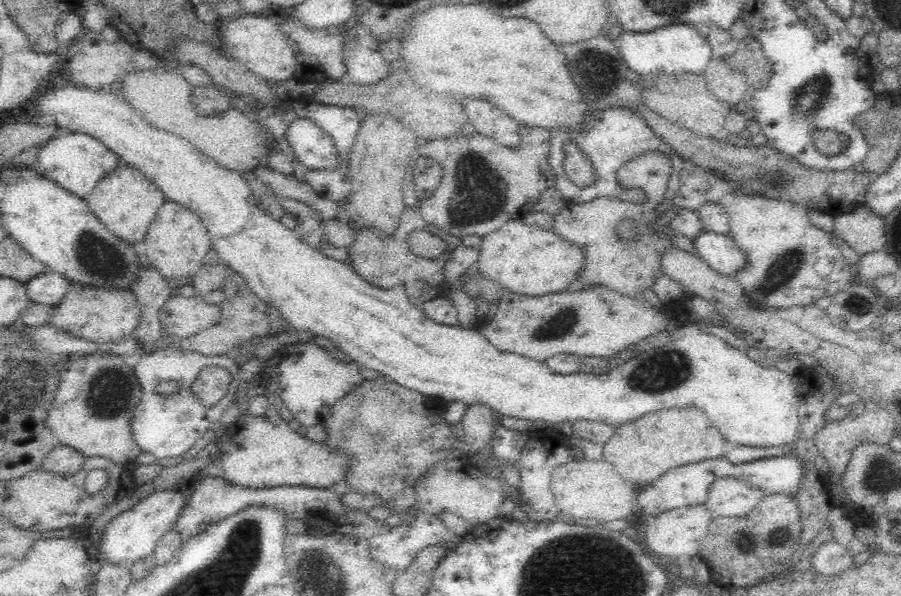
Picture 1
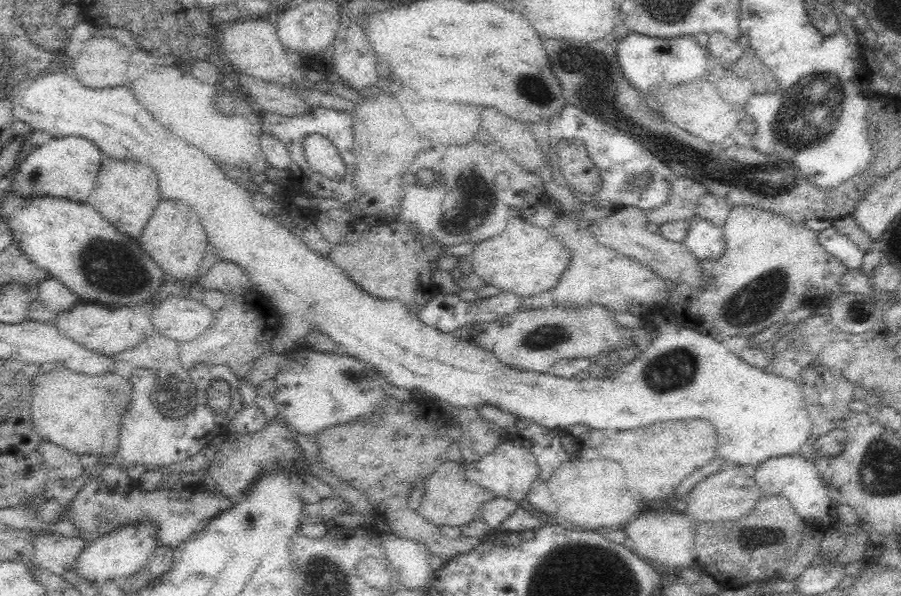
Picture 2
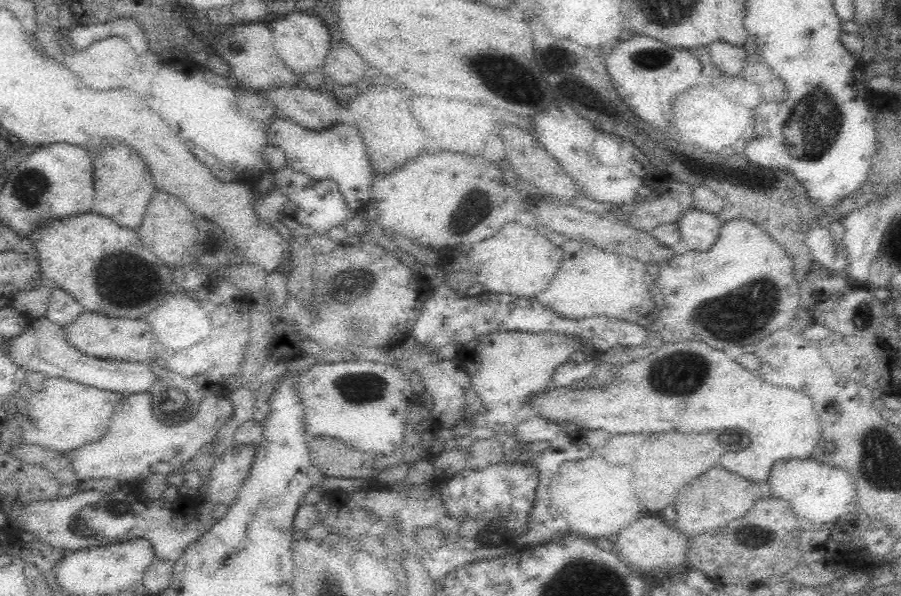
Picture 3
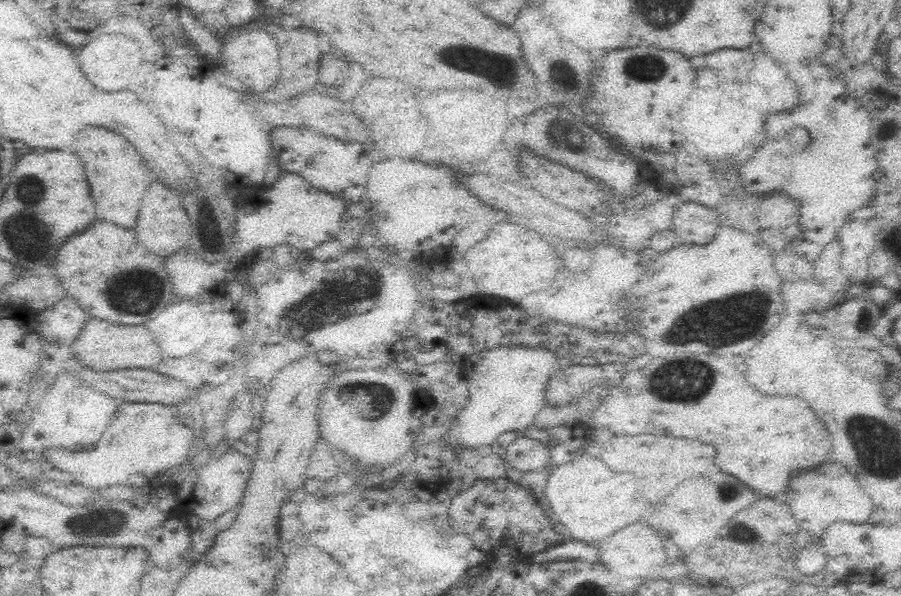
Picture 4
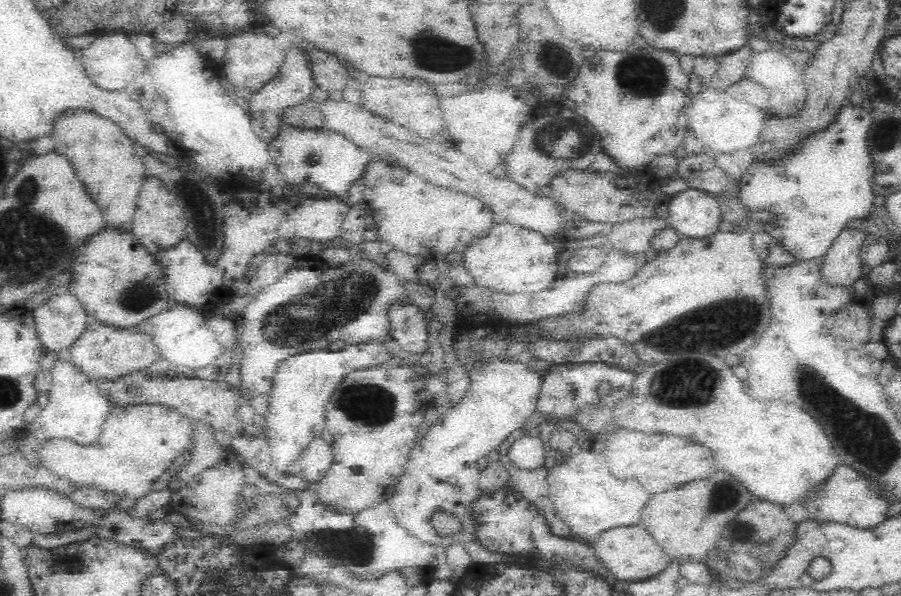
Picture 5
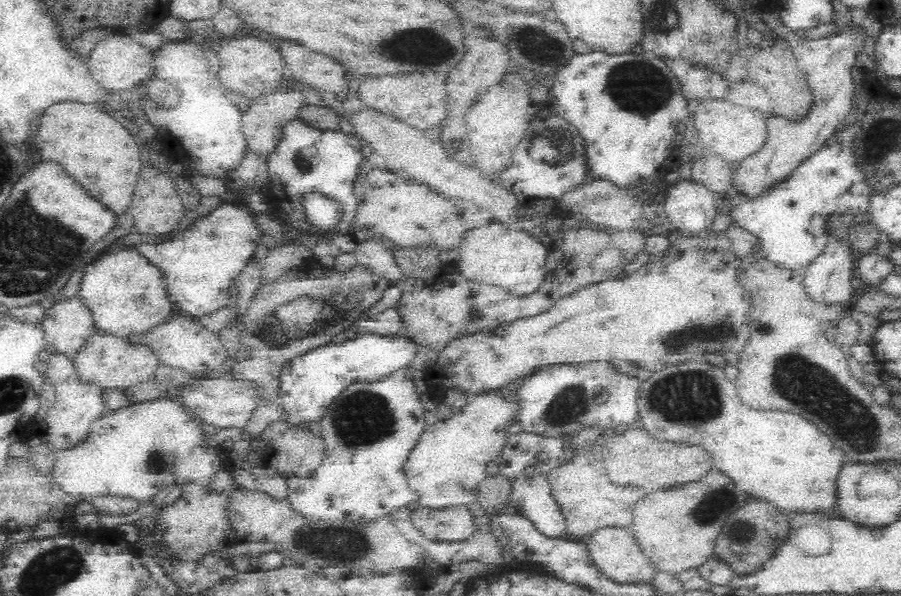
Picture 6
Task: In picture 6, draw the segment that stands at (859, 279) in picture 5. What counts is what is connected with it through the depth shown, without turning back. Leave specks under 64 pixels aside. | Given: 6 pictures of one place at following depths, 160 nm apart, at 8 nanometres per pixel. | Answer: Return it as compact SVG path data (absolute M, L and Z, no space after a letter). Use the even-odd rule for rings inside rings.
M835 238L824 252L807 267L804 285L808 295L817 302L850 305L856 296L853 278L856 261L847 238Z

